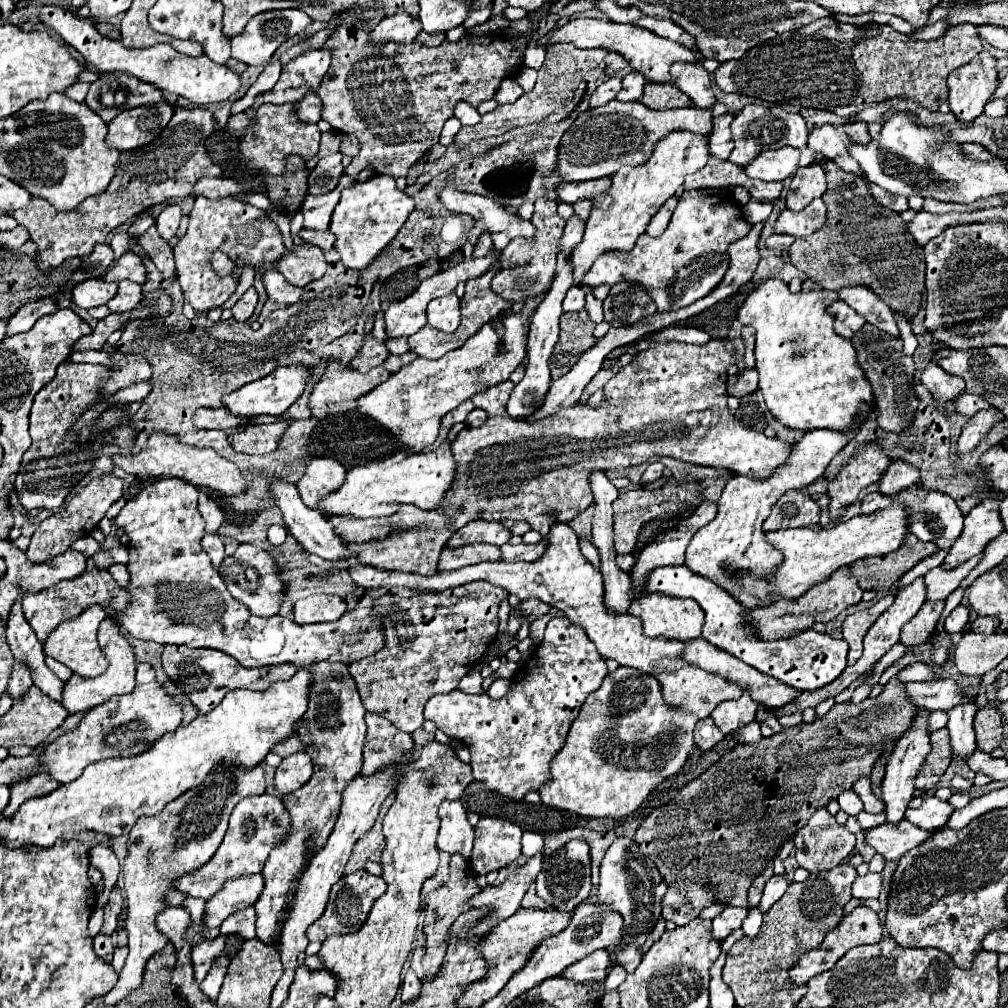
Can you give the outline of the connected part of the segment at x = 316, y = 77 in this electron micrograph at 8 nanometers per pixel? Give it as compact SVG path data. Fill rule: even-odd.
M327 49L301 53L283 67L281 79L271 91L263 93L263 101L273 105L299 101L305 93L309 93L321 83L323 75L329 69L329 63L331 63L331 53Z

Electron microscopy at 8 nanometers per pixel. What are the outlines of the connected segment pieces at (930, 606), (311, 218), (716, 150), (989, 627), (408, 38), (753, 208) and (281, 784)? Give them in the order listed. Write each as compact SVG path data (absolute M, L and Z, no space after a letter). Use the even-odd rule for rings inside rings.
M925 601L919 613L901 629L901 643L919 645L933 635L933 629L943 613L945 601Z
M343 173L333 191L329 191L325 195L307 195L305 201L303 201L303 213L305 213L303 227L307 227L307 229L327 229L329 221L331 221L331 213L333 213L337 201L341 199L341 191L349 189L353 185L355 185L355 179L349 177L347 173Z
M733 115L713 117L713 133L709 135L709 151L717 159L727 159L733 149L733 137L729 131L731 121L733 121Z
M977 617L977 619L973 621L973 625L971 625L971 631L991 635L991 633L997 631L997 625L999 625L997 617Z
M399 13L395 17L383 19L375 29L371 29L369 39L377 41L377 45L381 45L385 41L413 43L417 33L421 33L421 23L415 23L409 15Z
M755 200L749 201L742 207L745 219L752 225L766 220L773 209L773 205L767 202L759 202Z
M305 751L285 757L275 771L275 791L281 795L293 793L293 789L299 789L309 781L311 773L313 763Z

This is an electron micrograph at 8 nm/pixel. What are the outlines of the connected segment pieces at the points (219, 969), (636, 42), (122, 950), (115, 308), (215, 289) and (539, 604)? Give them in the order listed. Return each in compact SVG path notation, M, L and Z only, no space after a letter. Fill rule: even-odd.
M221 957L221 959L215 963L215 967L211 967L211 971L209 971L207 977L203 979L203 983L199 985L201 991L209 997L211 1003L217 1001L217 995L219 995L219 989L221 989L221 983L224 981L226 968L229 964L230 961L227 957Z
M573 19L567 21L563 27L559 27L553 35L543 37L537 41L541 47L545 45L553 45L553 43L573 43L579 49L591 49L591 47L603 47L607 51L617 51L621 53L633 69L637 69L641 75L645 75L647 81L651 83L669 83L669 67L675 61L703 61L701 53L693 53L689 49L685 49L683 45L657 37L655 33L649 33L643 27L637 25L619 25L613 21L605 21L605 19Z
M118 946L115 948L111 965L116 967L116 973L119 974L125 964L129 953L128 946Z
M119 281L119 291L107 303L107 307L113 313L125 313L125 311L131 311L139 301L141 301L141 285L131 281Z
M195 197L195 207L189 215L189 229L187 233L179 239L179 243L173 247L175 251L175 263L177 263L177 283L183 289L185 301L195 309L195 311L209 311L213 307L221 307L237 289L237 279L229 277L219 277L211 263L209 263L209 253L219 249L227 257L235 261L235 265L265 265L267 273L263 275L265 291L267 297L283 303L283 305L293 305L301 301L303 289L297 289L289 285L279 271L273 269L273 263L283 255L283 239L273 221L269 221L267 213L251 207L247 203L235 201L235 199L207 199L207 197Z
M527 599L527 601L519 603L519 611L523 613L523 617L531 617L531 621L535 621L537 617L541 617L549 611L549 605L539 599Z

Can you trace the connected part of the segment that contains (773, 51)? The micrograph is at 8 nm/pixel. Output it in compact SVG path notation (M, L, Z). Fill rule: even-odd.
M819 19L749 49L737 61L721 63L713 75L725 93L829 109L841 117L851 117L867 105L891 97L907 97L937 111L939 103L947 99L947 75L969 63L979 51L981 39L975 25L969 23L951 25L945 35L933 41L913 41L887 25L879 27L879 35L859 39L859 27Z

